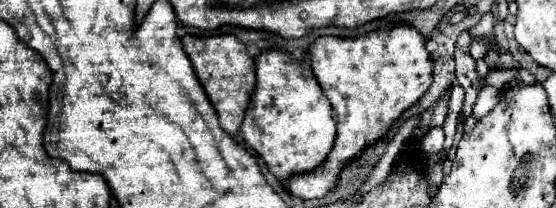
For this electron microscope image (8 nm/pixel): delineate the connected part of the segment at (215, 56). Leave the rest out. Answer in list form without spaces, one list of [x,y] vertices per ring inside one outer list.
[[[186,35],[182,39],[182,45],[186,47],[186,55],[192,61],[194,73],[198,81],[202,83],[208,99],[212,101],[218,117],[220,117],[220,127],[234,135],[244,119],[246,107],[250,103],[250,97],[254,93],[254,59],[248,55],[246,45],[238,41],[234,35],[216,35],[216,37],[190,37]]]

